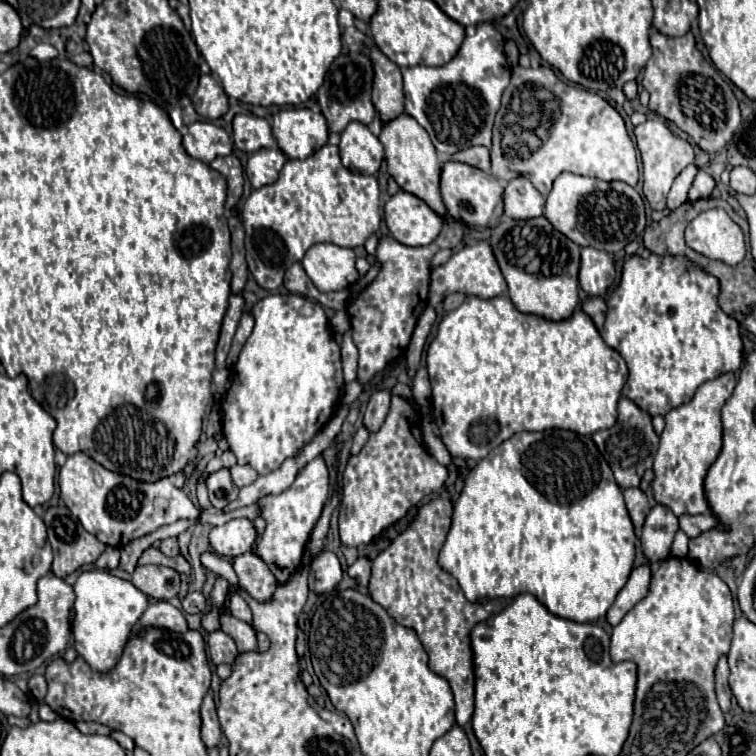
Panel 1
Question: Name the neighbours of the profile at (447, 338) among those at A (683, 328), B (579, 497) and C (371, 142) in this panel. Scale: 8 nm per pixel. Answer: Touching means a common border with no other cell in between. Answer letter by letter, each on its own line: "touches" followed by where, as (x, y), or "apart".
A: touches (621, 357)
B: touches (535, 430)
C: apart

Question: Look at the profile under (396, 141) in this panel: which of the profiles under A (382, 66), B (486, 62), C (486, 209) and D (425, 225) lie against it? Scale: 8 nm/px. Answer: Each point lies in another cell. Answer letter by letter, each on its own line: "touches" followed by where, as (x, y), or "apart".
A: touches (392, 117)
B: touches (425, 131)
C: touches (438, 189)
D: touches (423, 201)

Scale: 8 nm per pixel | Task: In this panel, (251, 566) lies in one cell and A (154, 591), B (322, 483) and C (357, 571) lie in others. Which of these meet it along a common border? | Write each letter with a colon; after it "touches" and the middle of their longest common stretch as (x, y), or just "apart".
A: apart
B: touches (259, 555)
C: apart

